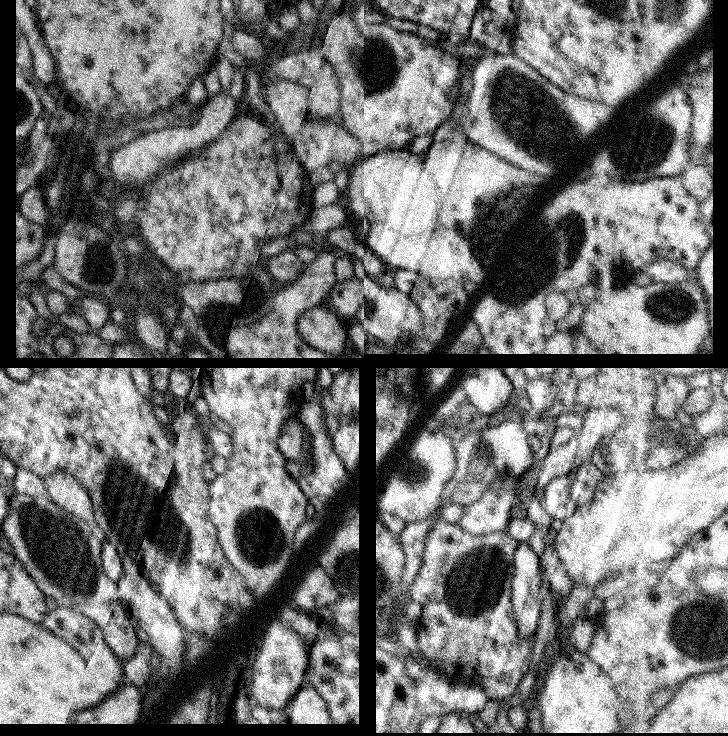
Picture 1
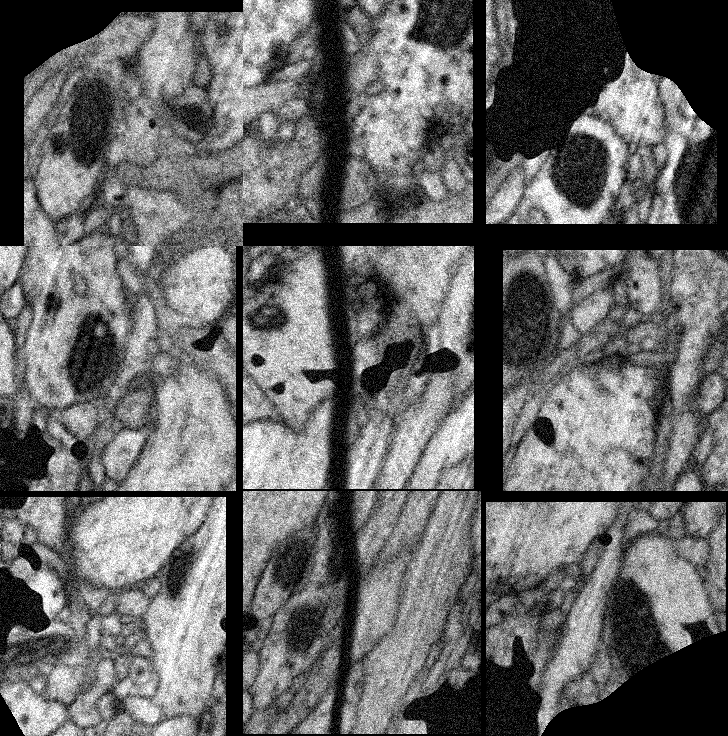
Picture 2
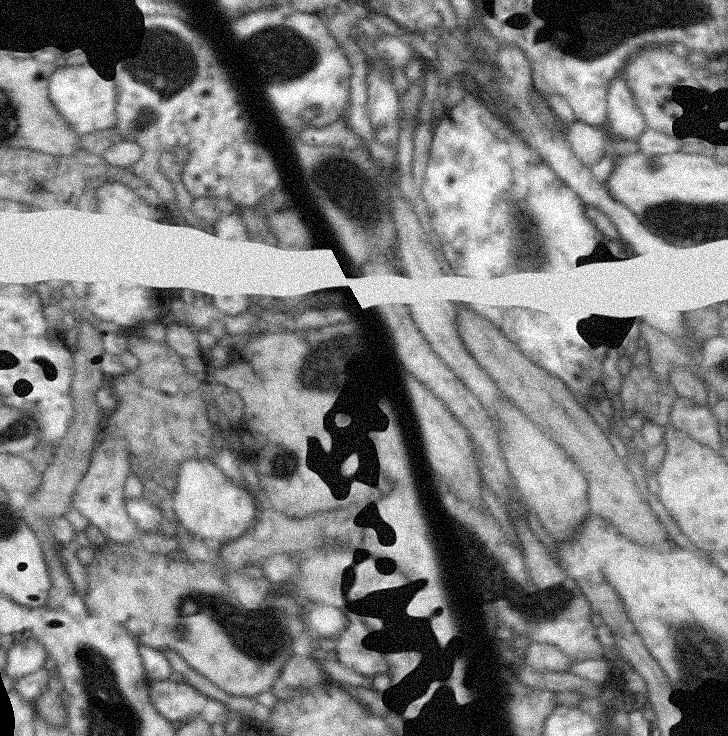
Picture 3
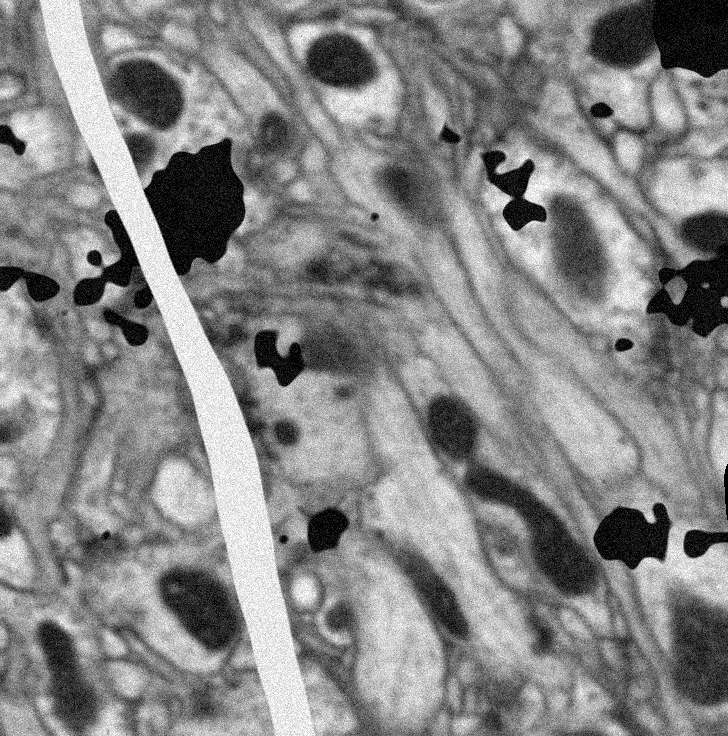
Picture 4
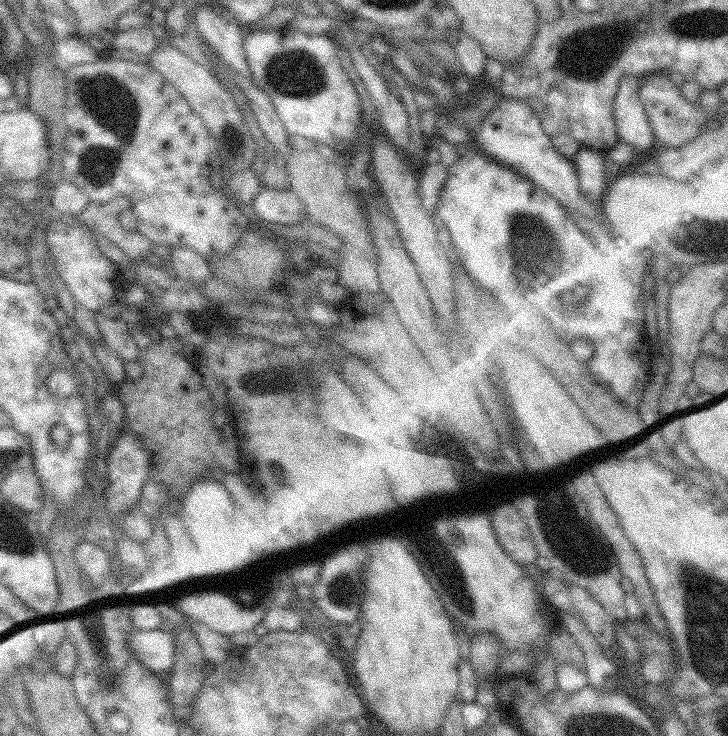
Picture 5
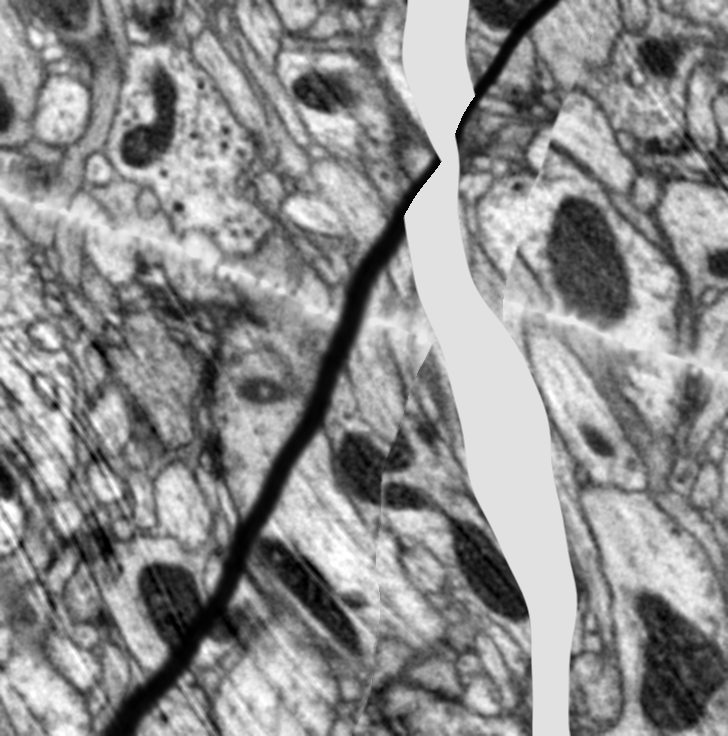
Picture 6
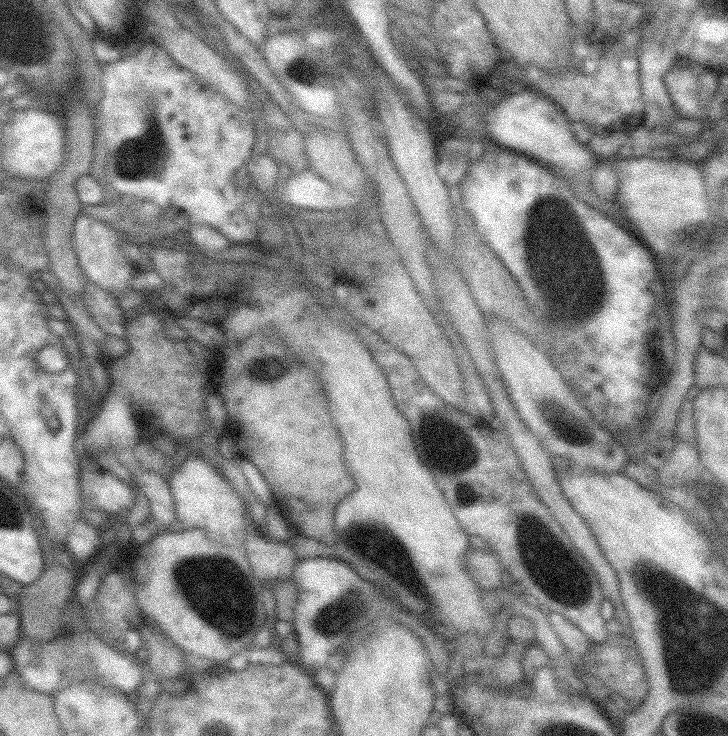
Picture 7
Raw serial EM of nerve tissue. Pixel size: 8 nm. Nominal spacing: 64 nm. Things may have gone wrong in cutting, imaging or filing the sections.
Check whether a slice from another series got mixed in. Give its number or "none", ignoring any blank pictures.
1

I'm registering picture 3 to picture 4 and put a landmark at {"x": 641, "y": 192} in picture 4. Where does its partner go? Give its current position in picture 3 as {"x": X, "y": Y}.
{"x": 597, "y": 183}

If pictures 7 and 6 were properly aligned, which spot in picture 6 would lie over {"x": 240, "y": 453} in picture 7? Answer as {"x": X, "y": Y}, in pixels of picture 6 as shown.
{"x": 217, "y": 470}

